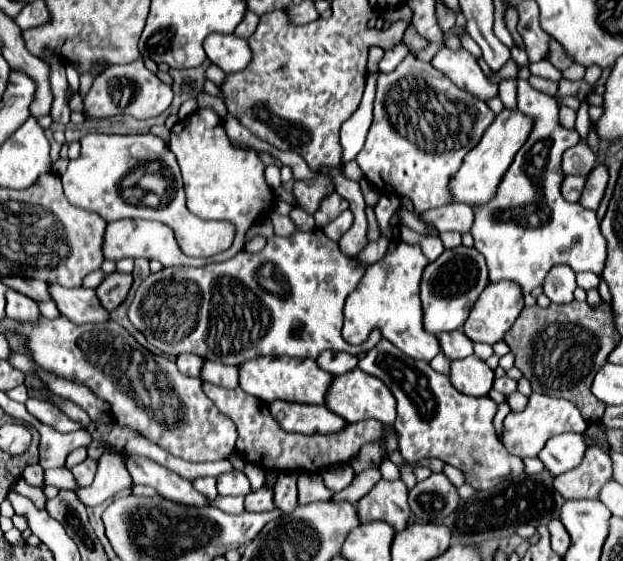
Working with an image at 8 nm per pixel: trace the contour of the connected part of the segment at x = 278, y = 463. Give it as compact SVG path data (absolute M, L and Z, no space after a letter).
M203 382L205 394L213 400L213 404L219 408L221 414L233 420L237 426L239 438L237 438L237 452L251 464L261 466L263 470L307 470L307 472L319 472L319 468L325 466L335 466L335 464L345 464L351 462L361 446L371 444L371 442L385 442L385 458L389 458L395 450L399 450L397 442L397 432L393 426L385 426L383 422L377 420L361 420L355 424L349 424L345 430L337 434L313 434L313 436L301 436L301 434L287 434L277 420L271 416L269 406L243 392L241 388L237 390L227 390L221 386L213 386L209 382Z

